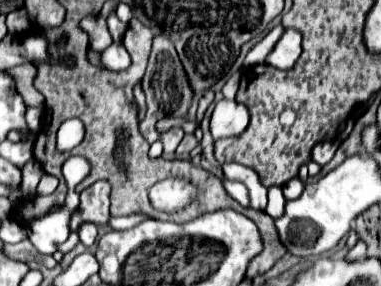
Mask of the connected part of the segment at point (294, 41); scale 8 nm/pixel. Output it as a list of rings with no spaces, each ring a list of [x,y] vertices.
[[[287,29],[275,49],[269,53],[267,63],[277,69],[291,69],[301,55],[301,33],[297,29]]]

